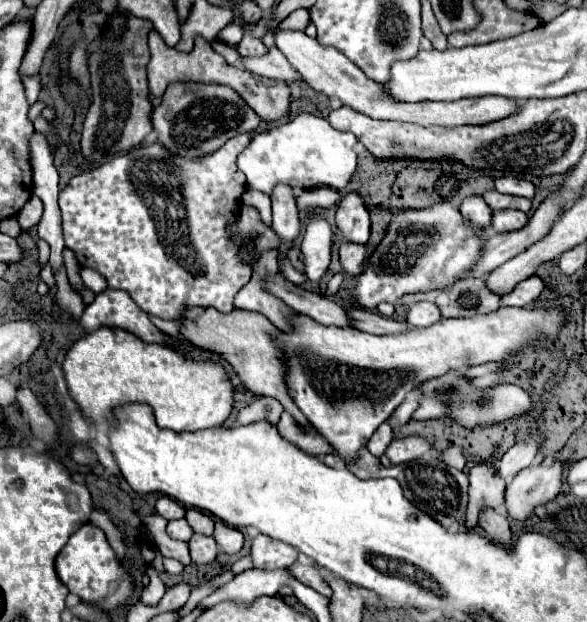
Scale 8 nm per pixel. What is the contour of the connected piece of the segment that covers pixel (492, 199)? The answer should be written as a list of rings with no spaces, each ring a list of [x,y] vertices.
[[[496,190],[484,192],[484,200],[492,210],[504,210],[504,208],[518,208],[522,212],[528,212],[532,208],[532,200],[522,198],[522,196],[508,196],[508,194],[500,194]]]

